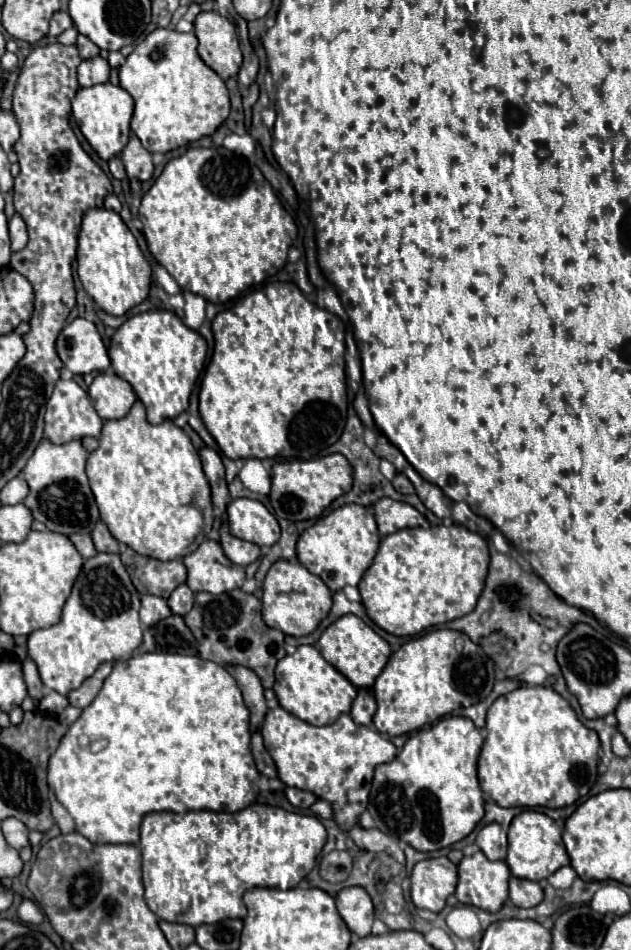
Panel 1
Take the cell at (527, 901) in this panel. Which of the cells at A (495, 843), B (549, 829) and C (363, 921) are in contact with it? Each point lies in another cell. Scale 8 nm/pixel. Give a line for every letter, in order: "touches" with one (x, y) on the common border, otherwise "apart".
A: apart
B: touches (527, 879)
C: apart

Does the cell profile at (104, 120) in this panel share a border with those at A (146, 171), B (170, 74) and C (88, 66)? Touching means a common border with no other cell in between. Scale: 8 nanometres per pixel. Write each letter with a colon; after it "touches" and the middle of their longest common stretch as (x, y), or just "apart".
A: touches (126, 144)
B: touches (133, 106)
C: touches (94, 84)

